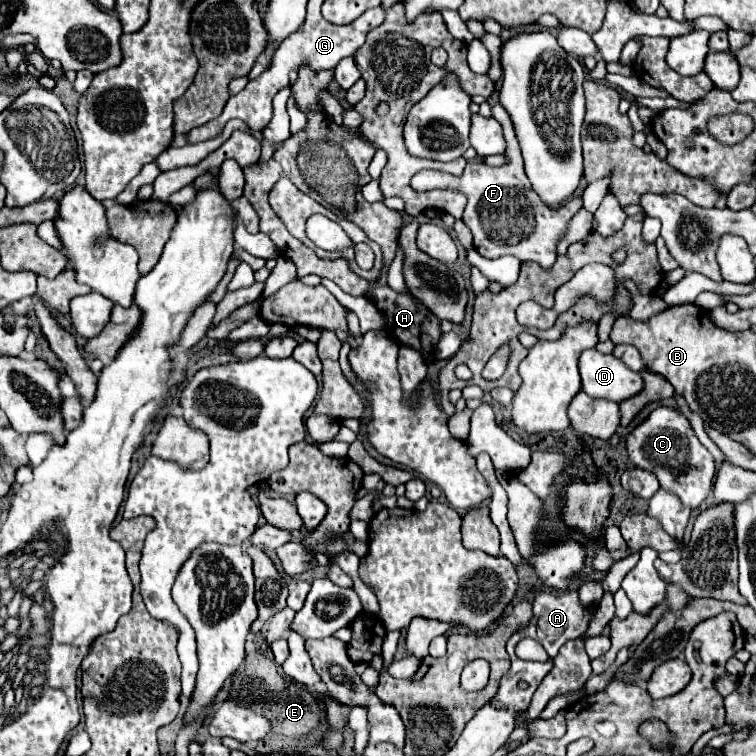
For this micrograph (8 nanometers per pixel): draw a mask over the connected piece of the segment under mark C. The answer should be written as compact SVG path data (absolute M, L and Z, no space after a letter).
M666 406L656 408L646 422L642 422L626 436L626 446L634 466L654 472L660 480L660 486L678 494L686 506L698 508L708 496L712 478L716 474L716 462L696 438L690 422L676 410L670 410Z

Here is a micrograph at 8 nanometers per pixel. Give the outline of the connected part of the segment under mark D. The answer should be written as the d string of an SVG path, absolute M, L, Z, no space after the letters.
M596 348L580 356L582 390L594 398L624 402L644 388L640 374L632 372L614 354L602 354Z

